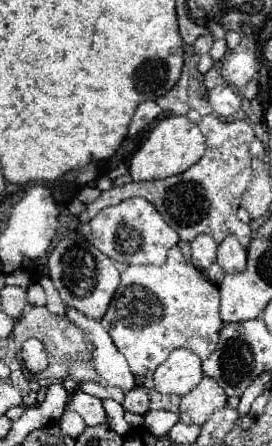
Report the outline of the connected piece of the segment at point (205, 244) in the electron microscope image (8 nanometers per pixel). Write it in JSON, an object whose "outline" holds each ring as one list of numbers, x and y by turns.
{"outline":[[210,234,196,236,190,242,190,248,192,248,192,264,198,270,208,268,216,260,216,248,218,248,218,244,216,244,216,240]]}

